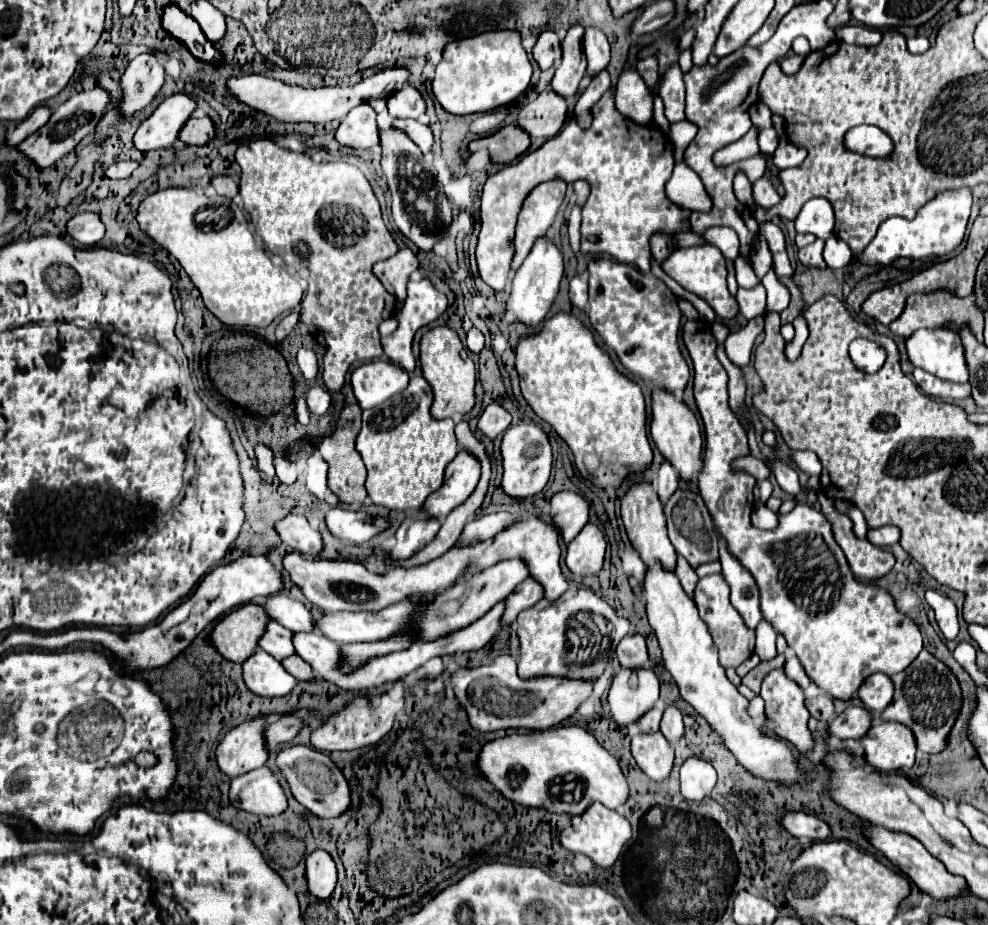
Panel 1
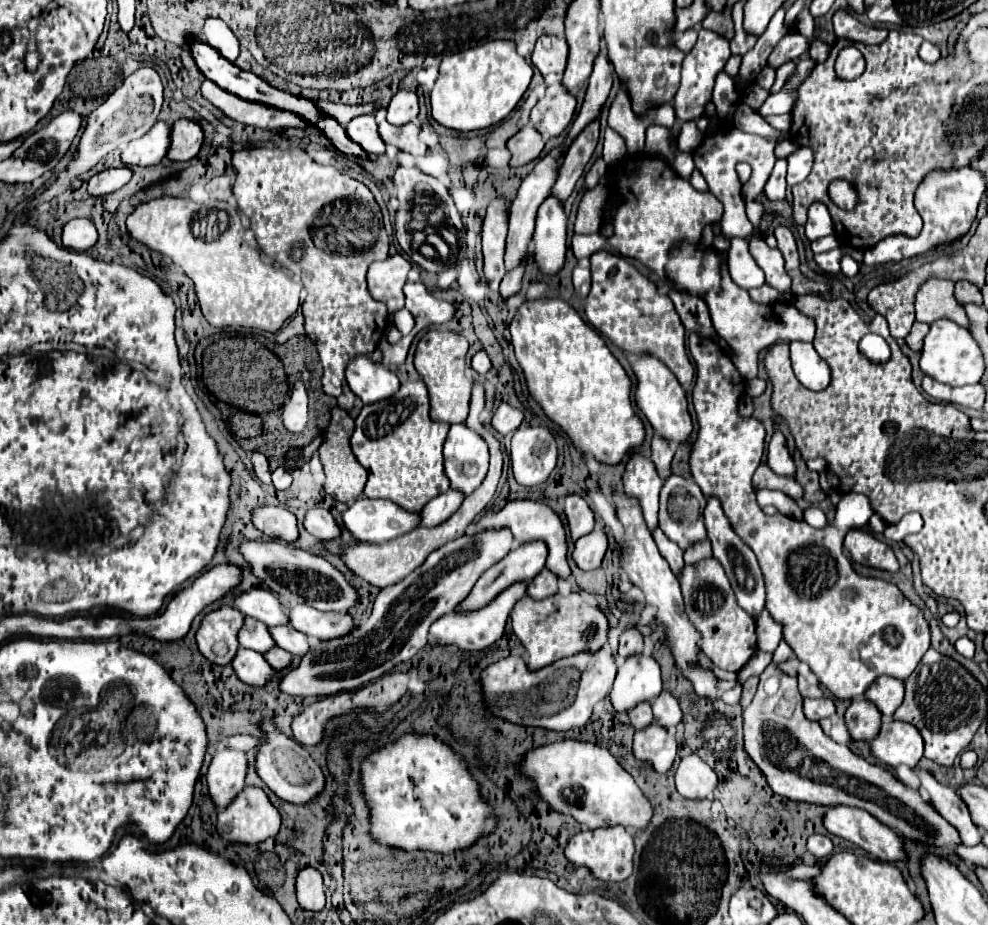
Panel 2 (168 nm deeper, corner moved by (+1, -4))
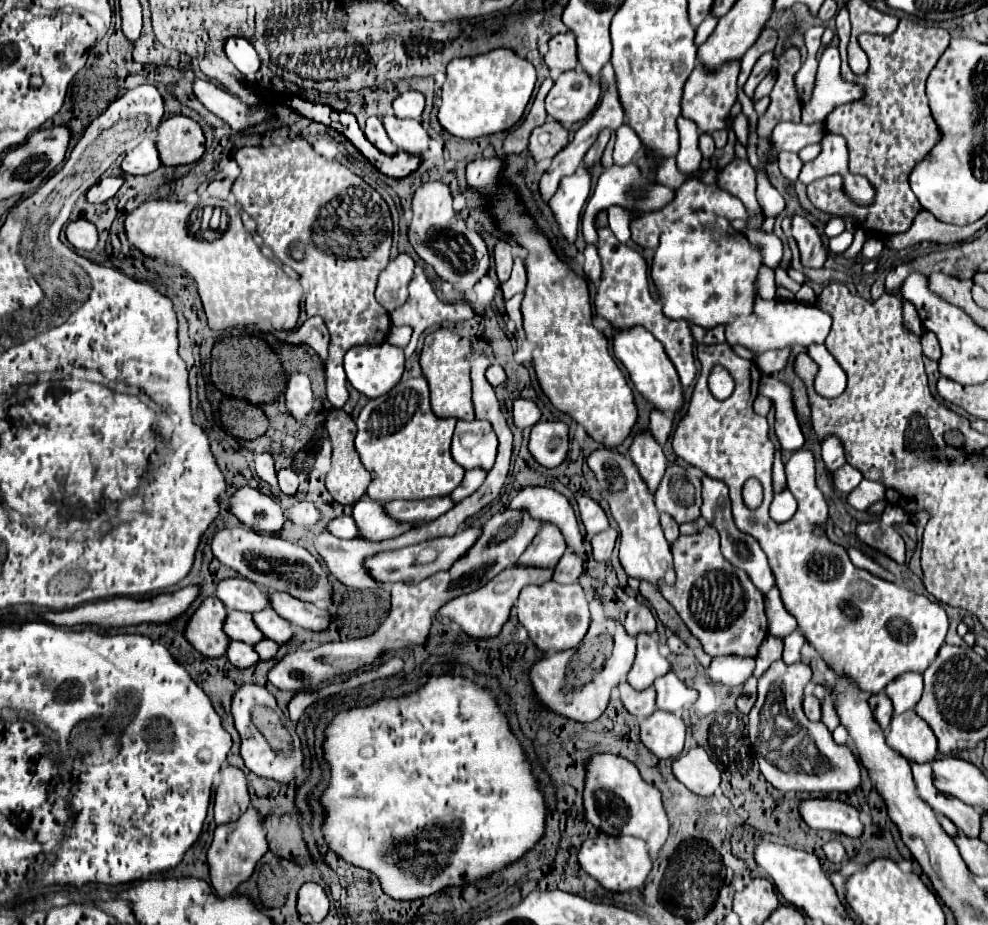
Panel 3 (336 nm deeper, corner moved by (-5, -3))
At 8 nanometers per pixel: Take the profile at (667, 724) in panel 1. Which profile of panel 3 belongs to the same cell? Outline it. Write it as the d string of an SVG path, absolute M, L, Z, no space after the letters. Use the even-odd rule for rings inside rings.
M672 671L664 677L660 677L654 683L654 689L658 693L656 707L660 711L668 711L668 713L680 713L698 699L698 691L686 687Z

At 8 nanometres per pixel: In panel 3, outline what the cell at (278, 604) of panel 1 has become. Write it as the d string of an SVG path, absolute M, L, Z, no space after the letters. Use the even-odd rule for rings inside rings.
M228 577L220 581L216 597L228 607L228 611L248 611L258 613L266 607L270 607L270 597L258 589L256 583L244 579L244 577Z

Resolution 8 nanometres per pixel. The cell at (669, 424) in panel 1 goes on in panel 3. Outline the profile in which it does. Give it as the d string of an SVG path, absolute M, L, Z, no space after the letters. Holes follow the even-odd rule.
M632 327L624 331L616 331L614 335L614 355L624 363L630 373L630 379L638 393L658 411L662 413L678 413L684 407L684 389L678 379L676 367L668 359L664 347L658 343L656 337L650 335L644 327Z

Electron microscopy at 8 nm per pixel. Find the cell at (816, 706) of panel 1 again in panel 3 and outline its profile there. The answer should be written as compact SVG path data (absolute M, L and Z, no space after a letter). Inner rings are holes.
M806 695L806 697L804 697L804 713L808 715L810 721L820 721L820 719L822 719L820 699L816 699L814 695Z

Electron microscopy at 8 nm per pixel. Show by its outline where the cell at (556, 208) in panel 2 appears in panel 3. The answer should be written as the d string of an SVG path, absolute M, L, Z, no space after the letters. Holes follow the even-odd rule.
M578 169L574 175L564 177L556 195L550 199L552 215L556 217L558 229L568 243L576 241L578 223L582 207L590 193L590 175L584 169Z

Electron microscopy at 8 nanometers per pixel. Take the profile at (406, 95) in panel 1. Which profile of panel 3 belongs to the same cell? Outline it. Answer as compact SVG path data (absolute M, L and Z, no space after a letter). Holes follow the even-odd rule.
M406 91L394 99L394 115L398 119L420 119L424 111L424 95L418 91Z

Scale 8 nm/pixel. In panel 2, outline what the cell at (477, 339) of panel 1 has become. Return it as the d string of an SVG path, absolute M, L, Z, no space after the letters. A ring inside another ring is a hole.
M480 350L474 358L472 358L472 368L480 374L480 376L484 376L490 368L492 368L492 364L490 364L490 358L488 358L488 354L484 352L484 350Z

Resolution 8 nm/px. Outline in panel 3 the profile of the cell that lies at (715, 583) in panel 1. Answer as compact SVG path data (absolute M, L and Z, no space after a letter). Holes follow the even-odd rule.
M706 527L702 533L696 535L680 535L678 541L672 545L674 553L674 569L676 569L676 583L672 587L662 585L660 593L672 603L678 611L682 621L688 625L690 633L702 643L704 651L710 657L722 655L740 655L740 657L756 657L760 643L768 635L766 629L766 615L764 615L764 597L762 593L750 583L748 575L742 569L732 567L720 553L720 539L714 527Z

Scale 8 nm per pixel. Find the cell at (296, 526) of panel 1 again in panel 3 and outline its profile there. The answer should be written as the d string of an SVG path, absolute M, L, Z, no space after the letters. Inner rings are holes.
M242 487L230 497L230 511L250 529L256 531L268 531L268 533L278 533L286 521L286 515L282 507L272 501L268 495L252 489L252 487Z

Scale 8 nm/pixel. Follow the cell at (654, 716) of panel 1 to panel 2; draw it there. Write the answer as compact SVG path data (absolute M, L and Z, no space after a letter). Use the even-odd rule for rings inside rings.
M642 702L642 704L636 704L634 708L630 708L630 712L628 712L628 716L630 716L630 724L634 726L634 728L646 728L646 726L650 726L652 722L654 722L654 718L652 718L652 708L650 708L650 702Z

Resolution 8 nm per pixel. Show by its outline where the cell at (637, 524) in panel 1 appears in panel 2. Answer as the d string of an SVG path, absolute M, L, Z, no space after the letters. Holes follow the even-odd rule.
M638 452L630 454L622 482L624 482L624 492L640 500L648 528L650 530L658 528L658 494L662 488L662 478L658 476L654 462Z

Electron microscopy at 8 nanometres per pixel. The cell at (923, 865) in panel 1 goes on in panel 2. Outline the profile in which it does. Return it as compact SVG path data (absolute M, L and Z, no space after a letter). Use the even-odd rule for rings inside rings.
M832 806L826 814L824 814L824 828L842 838L842 840L848 840L860 848L864 848L866 852L870 852L874 858L878 860L884 860L884 862L896 862L896 860L906 860L906 854L904 854L904 842L902 838L892 830L888 828L886 824L878 822L874 816L870 816L866 810L862 808L850 808L850 806Z

